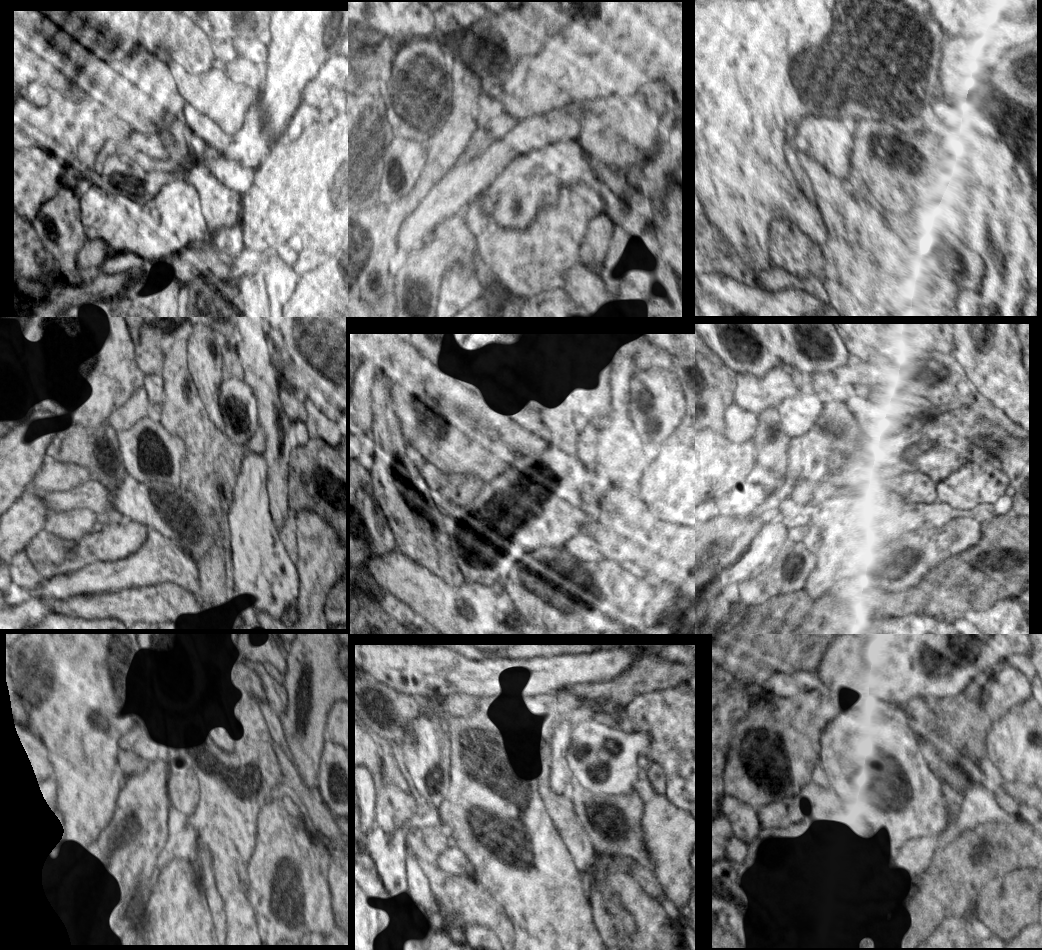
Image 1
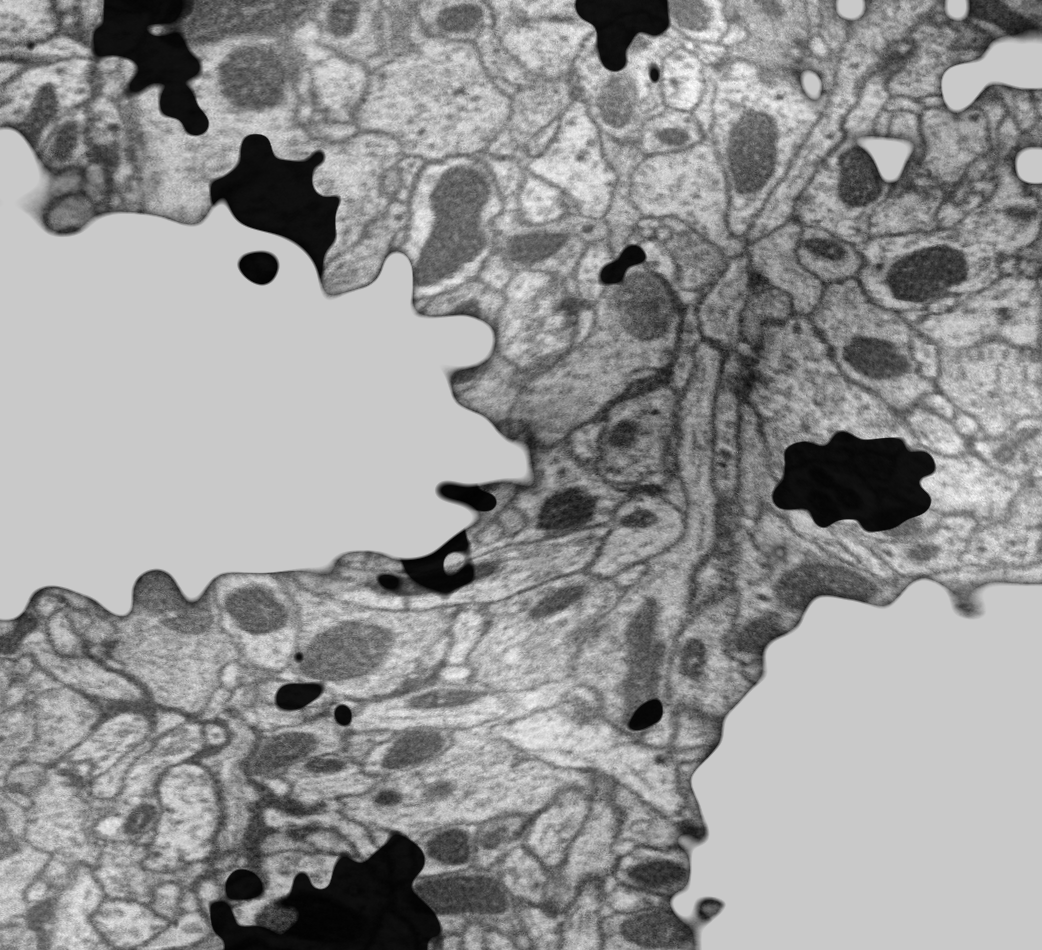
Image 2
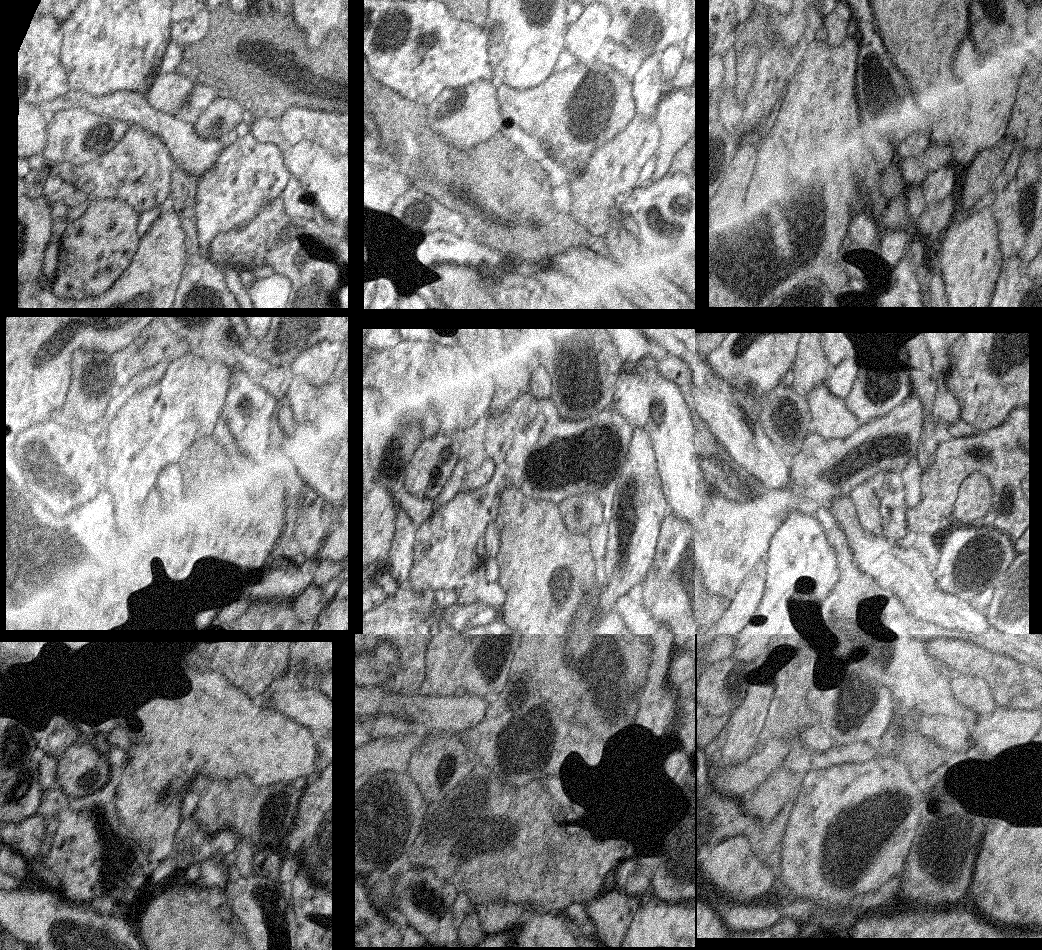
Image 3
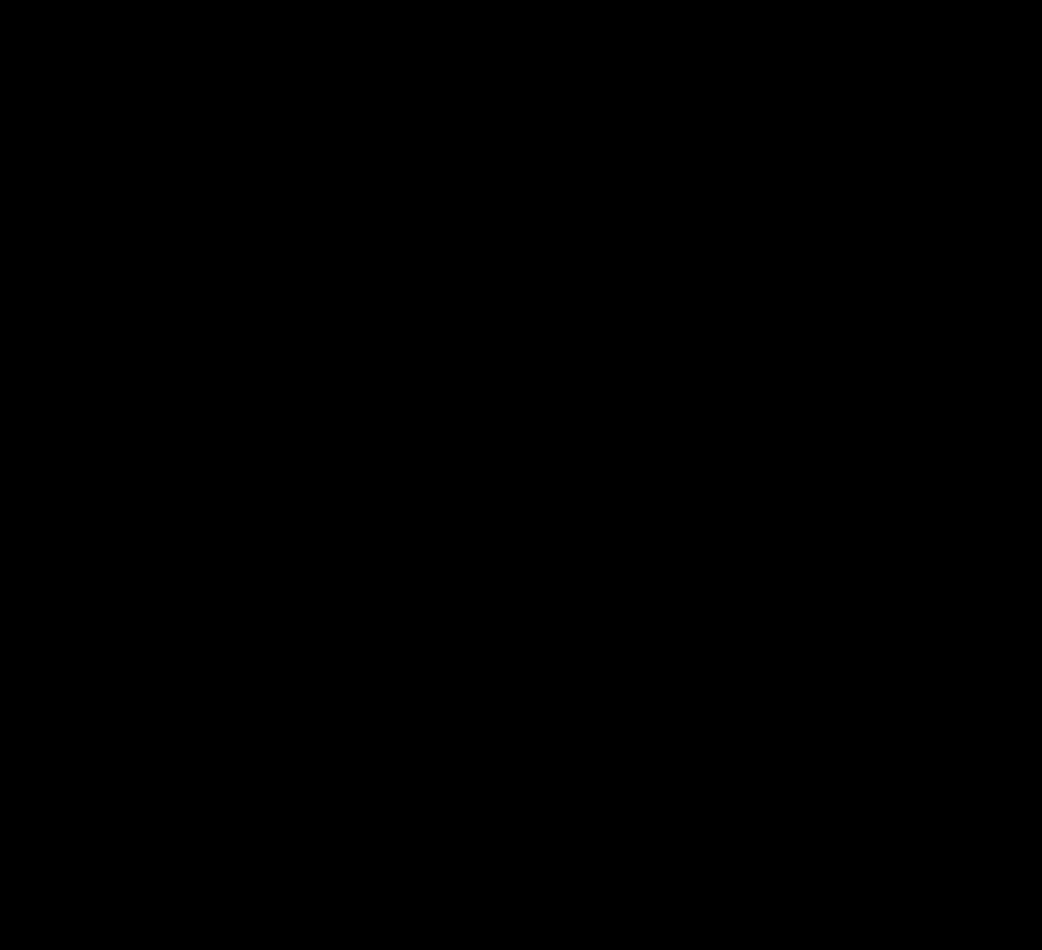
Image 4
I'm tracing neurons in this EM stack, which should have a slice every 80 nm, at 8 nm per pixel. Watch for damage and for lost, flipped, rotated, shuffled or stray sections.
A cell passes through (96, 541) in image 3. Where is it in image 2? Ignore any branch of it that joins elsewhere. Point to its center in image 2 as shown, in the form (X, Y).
(342, 84)

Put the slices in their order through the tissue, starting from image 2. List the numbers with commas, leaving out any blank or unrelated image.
2, 1, 3

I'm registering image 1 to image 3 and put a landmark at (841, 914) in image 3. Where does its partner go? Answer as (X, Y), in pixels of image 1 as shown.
(49, 308)

